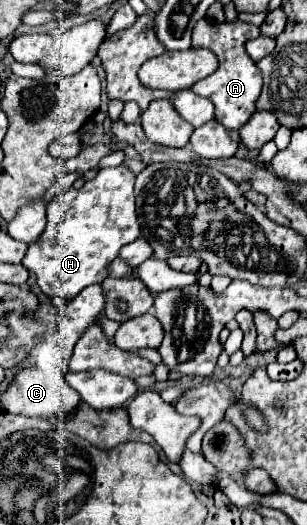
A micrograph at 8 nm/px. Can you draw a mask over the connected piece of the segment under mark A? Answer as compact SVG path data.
M206 18L196 24L194 34L192 34L192 46L208 48L220 60L218 70L214 74L210 74L208 78L196 82L192 86L192 90L214 102L216 120L230 130L240 130L248 122L248 118L256 110L256 100L258 100L260 90L262 90L262 72L256 66L256 62L250 60L250 56L246 54L246 48L244 48L246 40L258 38L258 36L260 36L260 30L254 24L240 22L240 20L216 24L216 22L210 22Z

